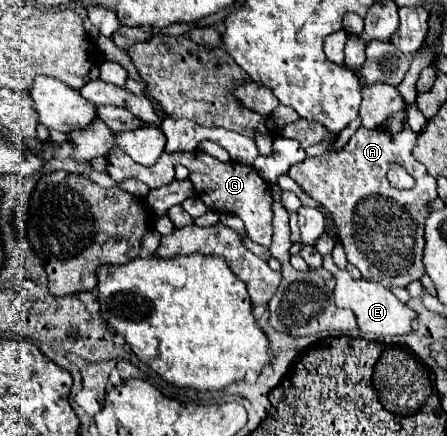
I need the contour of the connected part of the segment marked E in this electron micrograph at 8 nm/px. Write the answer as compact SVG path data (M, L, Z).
M339 268L333 270L333 276L337 280L337 286L333 290L335 304L339 308L349 308L355 318L357 326L363 334L375 334L375 336L389 336L389 334L409 334L411 332L411 320L415 318L415 312L407 308L407 304L399 302L385 286L369 282L369 280L351 280L351 276Z

